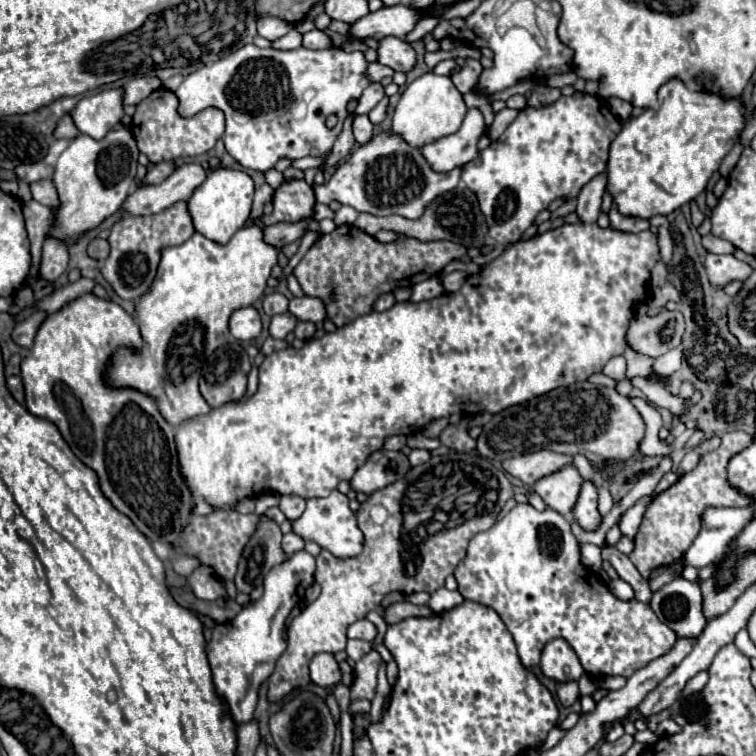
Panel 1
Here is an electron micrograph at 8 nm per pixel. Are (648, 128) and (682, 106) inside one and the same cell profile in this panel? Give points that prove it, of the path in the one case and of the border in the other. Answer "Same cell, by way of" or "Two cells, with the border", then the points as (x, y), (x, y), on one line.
Same cell, by way of (668, 123)

